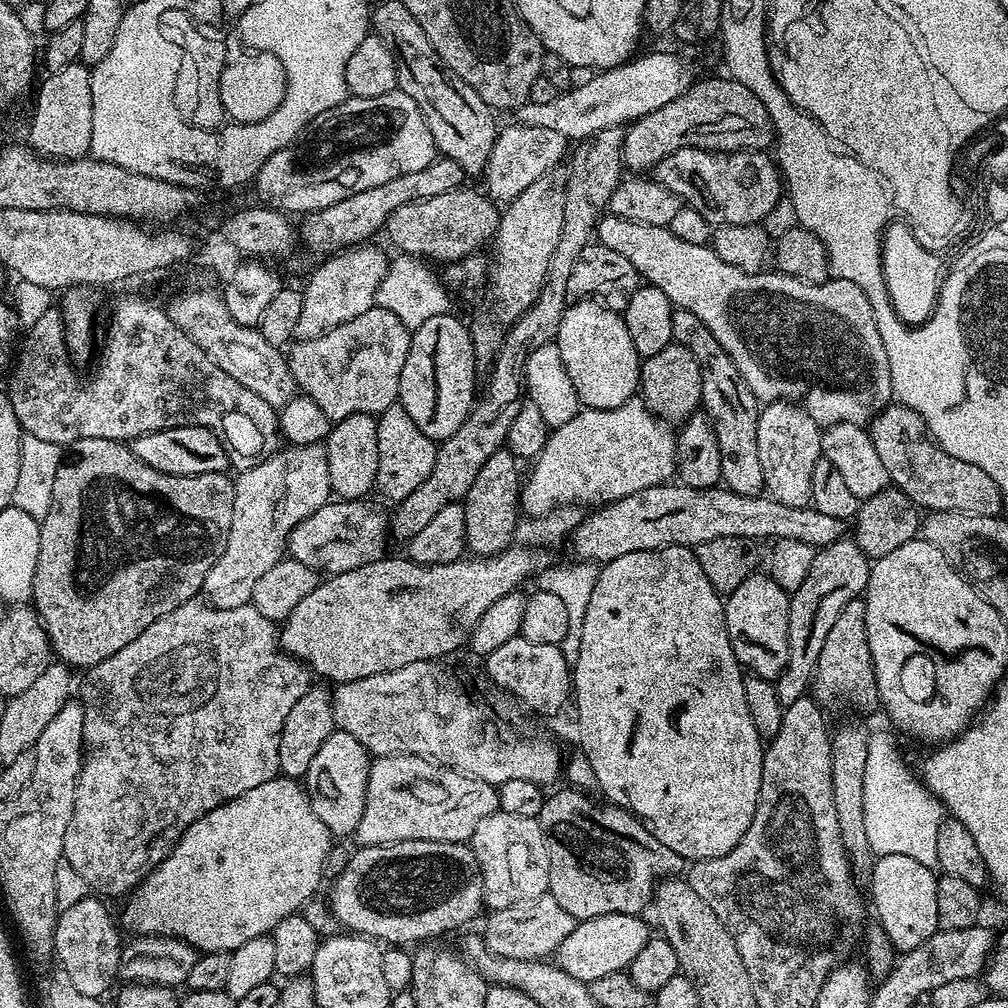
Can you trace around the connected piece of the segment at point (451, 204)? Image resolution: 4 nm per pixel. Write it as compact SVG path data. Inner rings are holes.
M461 186L450 190L446 194L438 194L434 198L425 200L415 200L406 206L398 206L394 214L390 214L386 225L388 240L397 249L397 253L405 256L423 258L425 261L444 260L464 260L467 256L479 253L480 247L487 245L496 235L496 227L500 225L501 209L483 191L475 192L469 186Z

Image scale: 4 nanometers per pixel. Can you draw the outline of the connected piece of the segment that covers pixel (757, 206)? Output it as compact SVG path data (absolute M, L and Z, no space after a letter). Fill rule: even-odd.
M705 148L674 150L674 154L656 163L654 178L713 226L767 221L784 192L777 161L764 150L730 153L707 152Z

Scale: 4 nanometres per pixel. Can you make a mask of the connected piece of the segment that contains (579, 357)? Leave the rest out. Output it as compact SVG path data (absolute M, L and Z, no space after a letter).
M594 302L569 303L562 314L562 326L558 326L554 342L562 354L562 366L566 366L566 374L570 374L570 382L574 382L574 390L583 407L610 410L622 406L637 395L642 358L634 350L634 342L630 342L630 330L626 330L621 313L611 312L609 308Z

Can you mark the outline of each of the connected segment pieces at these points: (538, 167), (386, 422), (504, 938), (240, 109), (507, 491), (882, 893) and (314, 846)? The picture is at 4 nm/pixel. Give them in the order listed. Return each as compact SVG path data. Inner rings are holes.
M512 122L509 128L501 127L496 134L488 167L482 173L487 195L501 205L508 205L511 200L518 198L518 194L522 194L522 190L526 190L526 186L530 186L530 182L538 182L538 178L549 175L553 171L552 167L560 159L565 159L569 148L569 141L558 134L558 130L548 130L546 126L526 126Z
M392 404L386 411L376 416L378 430L378 474L376 488L388 500L399 502L410 498L426 478L430 478L430 470L434 470L437 441L426 438L418 426L414 426L414 418L406 414L404 407Z
M550 894L524 900L521 904L511 904L497 908L491 913L488 925L482 929L482 935L488 949L500 957L538 960L555 953L560 943L576 929L577 921ZM548 952L548 953L547 953Z
M229 47L226 52L224 69L220 75L222 106L229 121L257 124L270 118L270 114L274 114L274 110L282 106L282 98L286 98L286 70L282 70L282 62L240 48Z
M502 447L490 458L478 475L462 501L466 518L466 538L464 543L473 557L497 556L502 550L513 547L518 536L518 521L522 516L520 493L522 491L522 472L513 452Z
M886 854L885 856L876 856L874 863L870 869L870 876L872 876L872 900L870 896L870 904L876 907L876 916L884 923L882 928L883 935L888 937L888 943L893 949L900 948L901 953L914 950L918 946L922 946L922 942L926 942L926 938L930 938L940 928L938 922L938 886L936 881L938 879L937 873L933 869L922 866L922 862L914 862L914 858L906 858L906 854Z
M283 774L276 775L270 782L262 782L262 786L254 786L254 790L246 790L238 798L228 800L222 806L210 810L198 822L194 822L186 831L176 839L172 851L166 859L158 865L153 872L144 877L144 883L135 889L127 897L128 905L124 908L125 929L133 928L133 933L142 936L174 936L178 940L184 940L201 953L210 952L233 952L242 942L250 942L250 938L266 936L272 933L274 926L282 922L282 918L290 918L297 915L303 909L304 903L317 895L316 887L324 876L324 863L328 860L328 851L332 848L334 837L332 831L322 823L322 818L314 814L310 806L310 798L301 781L296 778L289 778Z

